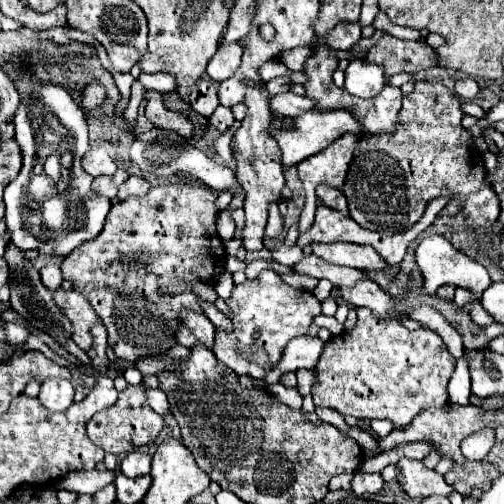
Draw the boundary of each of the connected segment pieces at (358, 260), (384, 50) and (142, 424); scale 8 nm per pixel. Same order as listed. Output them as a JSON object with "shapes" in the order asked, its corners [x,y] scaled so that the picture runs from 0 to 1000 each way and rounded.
{"shapes":[[[[663,480],[663,484],[619,484],[619,500],[647,520],[671,528],[694,528],[710,536],[770,536],[766,516],[734,488],[698,484],[698,480]]],[[[762,67],[754,83],[746,83],[726,115],[734,127],[750,127],[762,135],[766,163],[790,147],[790,143],[813,143],[825,147],[833,139],[869,131],[865,99],[853,95],[845,83],[817,83],[817,79],[794,79],[774,67]]],[[[278,762],[270,770],[242,774],[234,782],[234,794],[218,810],[210,810],[210,813],[194,817],[187,829],[179,829],[179,837],[171,841],[175,869],[187,881],[194,881],[198,889],[206,889],[206,897],[218,897],[226,905],[254,901],[254,893],[310,877],[325,849],[325,829],[294,806],[290,770],[294,770],[290,762]]]]}

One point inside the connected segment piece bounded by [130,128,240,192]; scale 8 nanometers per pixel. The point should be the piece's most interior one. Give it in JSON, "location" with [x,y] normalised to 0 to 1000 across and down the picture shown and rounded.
{"location":[317,302]}

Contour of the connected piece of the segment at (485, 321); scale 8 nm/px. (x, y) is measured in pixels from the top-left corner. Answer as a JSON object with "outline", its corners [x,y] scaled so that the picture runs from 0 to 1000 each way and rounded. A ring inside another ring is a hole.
{"outline":[[[940,603],[940,607],[937,607],[933,627],[937,627],[937,635],[940,635],[948,647],[968,647],[968,643],[980,639],[980,631],[976,631],[952,603]]]}

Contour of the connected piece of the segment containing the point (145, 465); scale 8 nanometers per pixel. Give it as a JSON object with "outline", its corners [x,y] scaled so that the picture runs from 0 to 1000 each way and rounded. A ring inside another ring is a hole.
{"outline":[[[258,897],[238,917],[238,937],[254,948],[298,940],[298,905],[286,897]]]}

